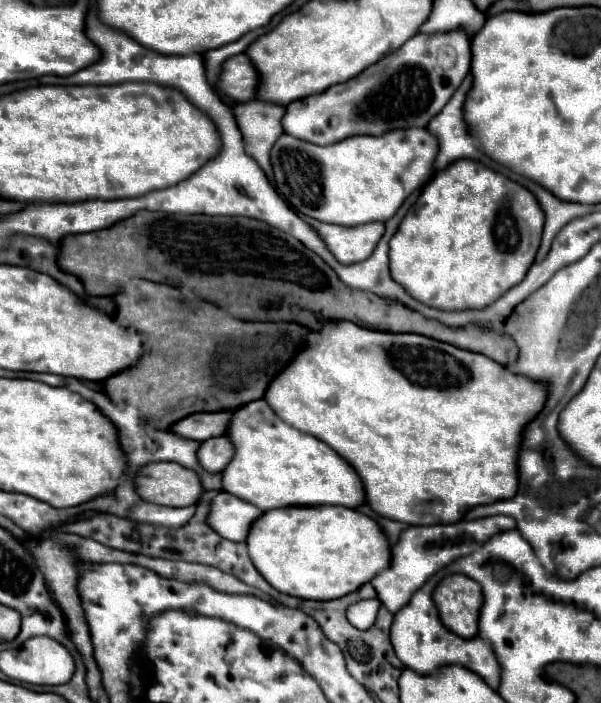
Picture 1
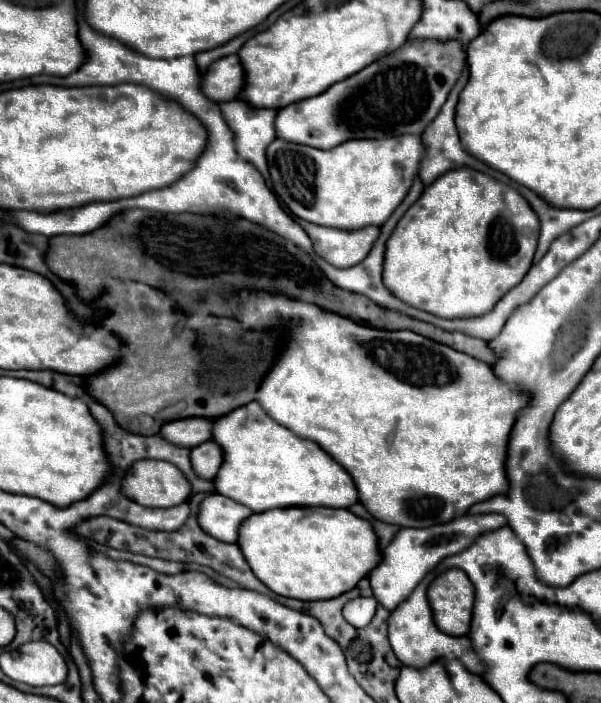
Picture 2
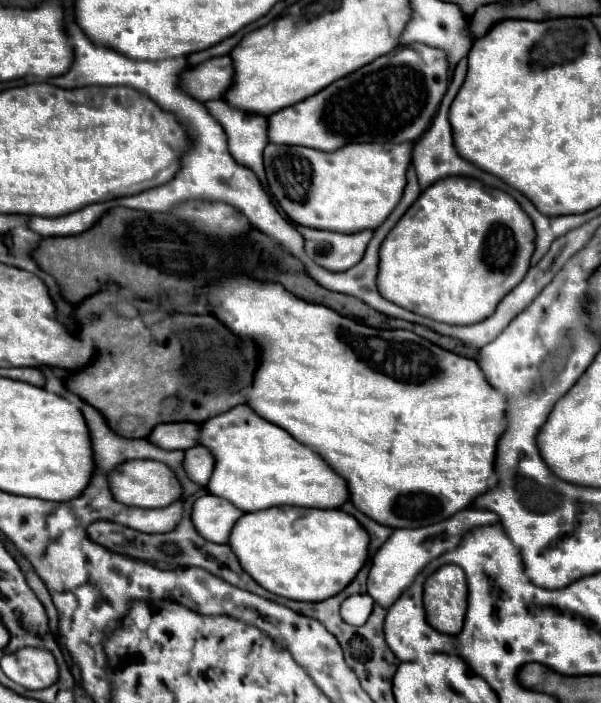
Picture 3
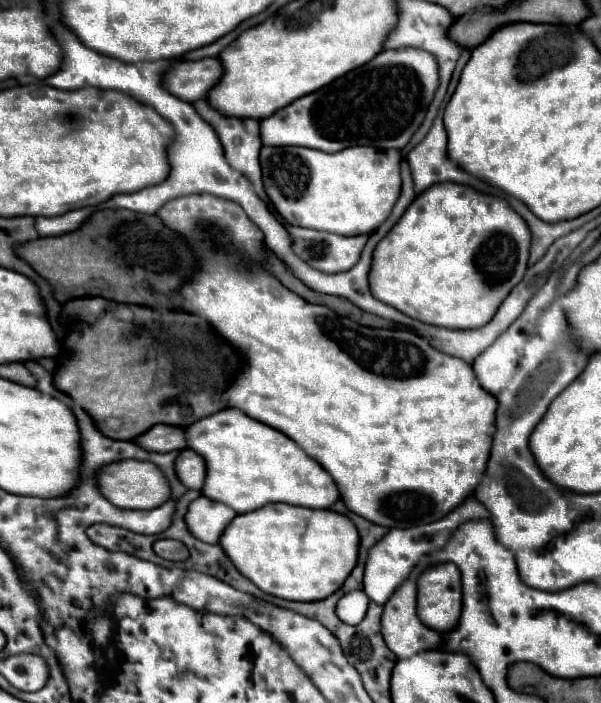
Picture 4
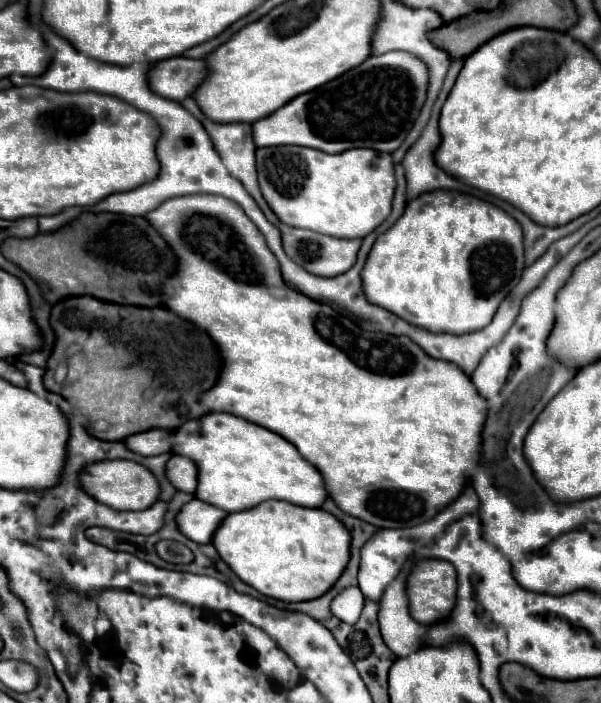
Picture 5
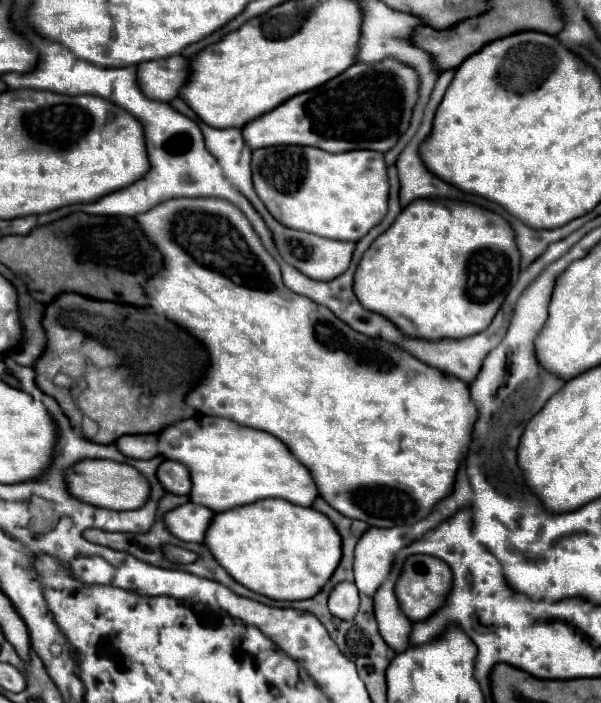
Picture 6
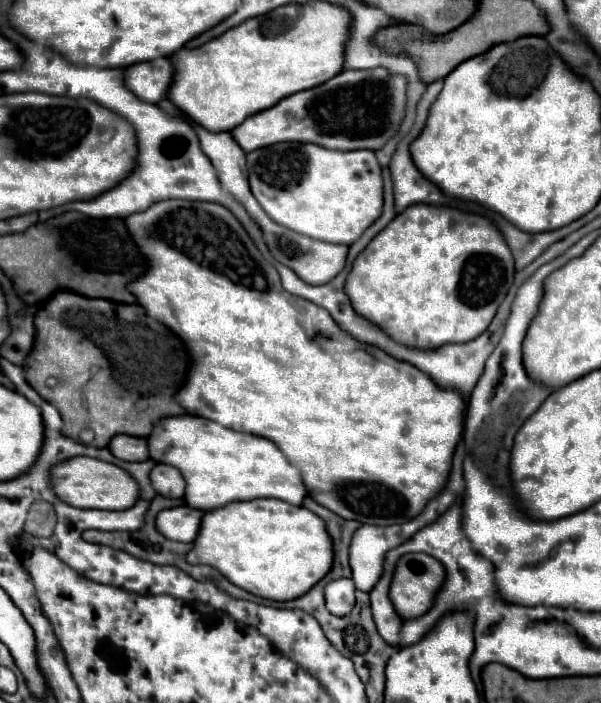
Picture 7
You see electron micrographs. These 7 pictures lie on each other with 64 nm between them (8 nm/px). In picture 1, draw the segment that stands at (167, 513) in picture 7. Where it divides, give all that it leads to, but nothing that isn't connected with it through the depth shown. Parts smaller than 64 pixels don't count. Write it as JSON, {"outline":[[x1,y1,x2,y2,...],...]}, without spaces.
{"outline":[[220,492,214,502,212,502,212,514,208,516,208,522,216,526,216,532,228,540,234,542,244,542,248,538,248,532,252,524,264,514,258,506,252,506,250,502,228,494]]}

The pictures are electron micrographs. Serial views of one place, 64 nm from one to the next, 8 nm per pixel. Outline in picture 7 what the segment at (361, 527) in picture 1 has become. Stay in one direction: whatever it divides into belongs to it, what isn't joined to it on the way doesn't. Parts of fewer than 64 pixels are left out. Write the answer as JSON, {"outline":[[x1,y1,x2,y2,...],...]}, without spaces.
{"outline":[[248,500,232,502,224,508,208,510,204,514,204,526,200,526,200,538,196,538,194,548,186,554,190,564,208,564,220,570,232,584,268,598,268,600,294,600,304,596,312,586,316,586,332,568,332,538,326,530,326,522,314,512,302,506,286,504,284,500]]}

